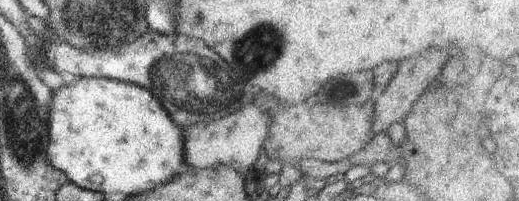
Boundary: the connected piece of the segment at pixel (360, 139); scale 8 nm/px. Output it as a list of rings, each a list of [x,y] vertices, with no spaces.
[[[260,91],[255,94],[253,103],[261,108],[271,120],[271,128],[269,130],[264,148],[267,151],[269,160],[279,162],[280,165],[289,161],[300,162],[301,160],[320,160],[321,162],[334,163],[344,159],[354,159],[365,144],[369,143],[373,138],[372,122],[374,116],[374,104],[369,100],[361,105],[350,106],[334,106],[330,104],[320,104],[311,102],[301,105],[287,105],[275,96],[267,92]]]

